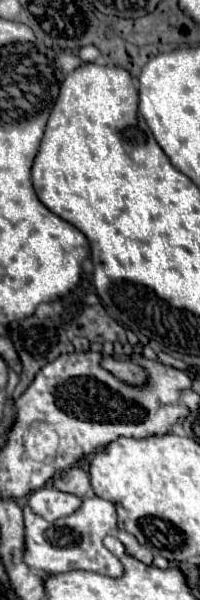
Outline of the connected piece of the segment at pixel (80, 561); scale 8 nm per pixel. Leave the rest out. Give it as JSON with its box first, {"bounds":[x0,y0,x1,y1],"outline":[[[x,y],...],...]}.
{"bounds":[24,490,152,577],"outline":[[[92,490],[89,494],[90,499],[84,499],[82,507],[76,513],[60,519],[60,539],[58,539],[58,523],[48,523],[40,515],[36,515],[30,509],[30,505],[24,507],[24,527],[26,527],[24,563],[28,567],[32,567],[36,571],[44,571],[44,573],[64,573],[64,571],[72,571],[72,569],[84,569],[84,571],[92,571],[92,573],[100,573],[100,575],[108,575],[108,577],[120,577],[124,567],[122,567],[120,559],[104,547],[102,539],[106,535],[118,537],[132,557],[140,559],[146,565],[152,565],[152,551],[148,547],[140,545],[134,535],[120,531],[116,527],[114,505],[106,499],[100,499]]]}

